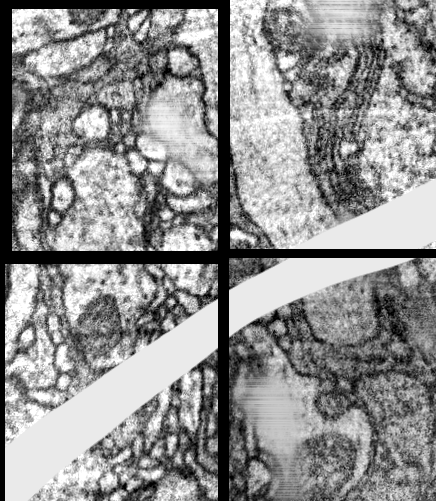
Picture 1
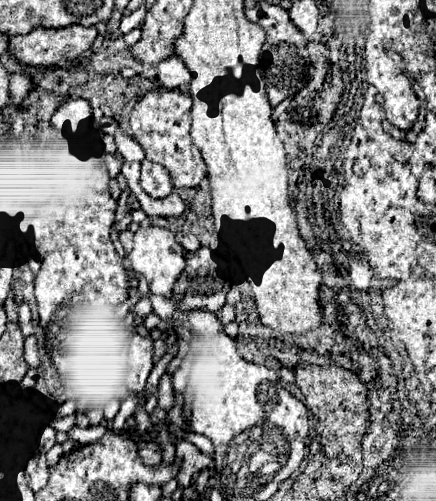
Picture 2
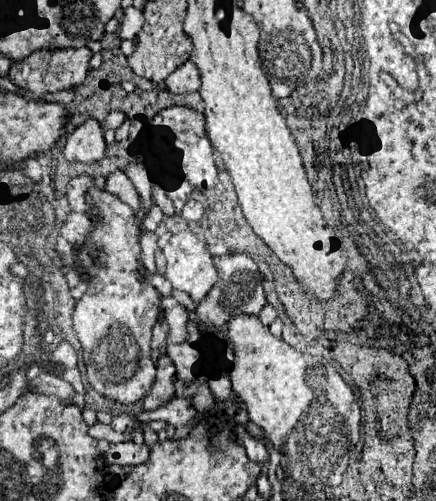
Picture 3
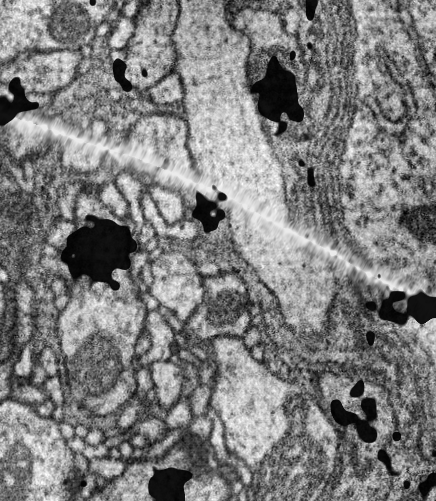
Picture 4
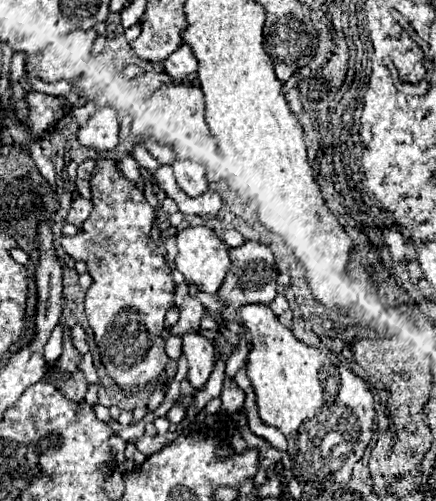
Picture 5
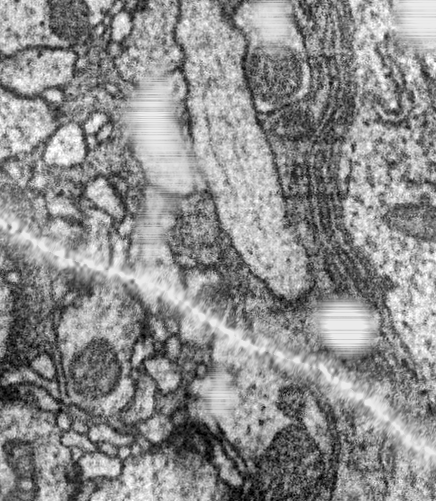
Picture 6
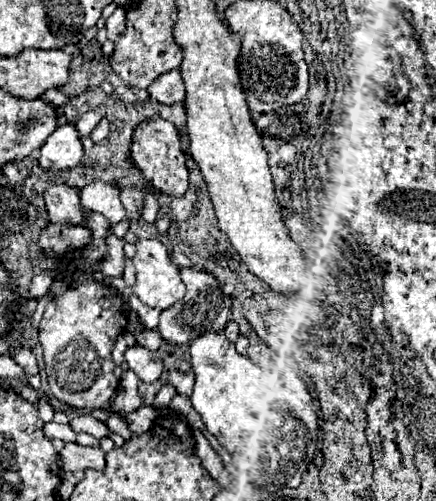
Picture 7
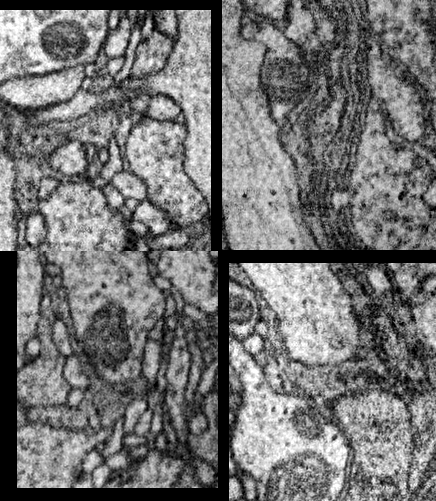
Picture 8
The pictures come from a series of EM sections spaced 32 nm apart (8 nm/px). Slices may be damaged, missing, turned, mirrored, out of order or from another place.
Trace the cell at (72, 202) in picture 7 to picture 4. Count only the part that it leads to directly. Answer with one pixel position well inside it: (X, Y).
(67, 197)

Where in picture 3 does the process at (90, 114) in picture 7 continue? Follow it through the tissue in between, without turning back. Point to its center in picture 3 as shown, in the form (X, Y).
(115, 118)

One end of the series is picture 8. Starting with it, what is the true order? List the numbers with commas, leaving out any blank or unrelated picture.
8, 1, 2, 5, 4, 3, 6, 7

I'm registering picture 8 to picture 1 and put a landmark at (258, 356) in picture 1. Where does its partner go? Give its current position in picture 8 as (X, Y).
(234, 372)

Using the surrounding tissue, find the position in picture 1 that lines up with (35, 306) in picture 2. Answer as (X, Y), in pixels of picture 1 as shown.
(63, 316)

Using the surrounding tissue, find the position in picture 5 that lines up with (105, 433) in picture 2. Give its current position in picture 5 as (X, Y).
(176, 438)

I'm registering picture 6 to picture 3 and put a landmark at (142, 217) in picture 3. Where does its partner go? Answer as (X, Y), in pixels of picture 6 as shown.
(117, 224)

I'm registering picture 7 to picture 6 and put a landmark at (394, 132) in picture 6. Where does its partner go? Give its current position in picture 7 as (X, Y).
(394, 117)

